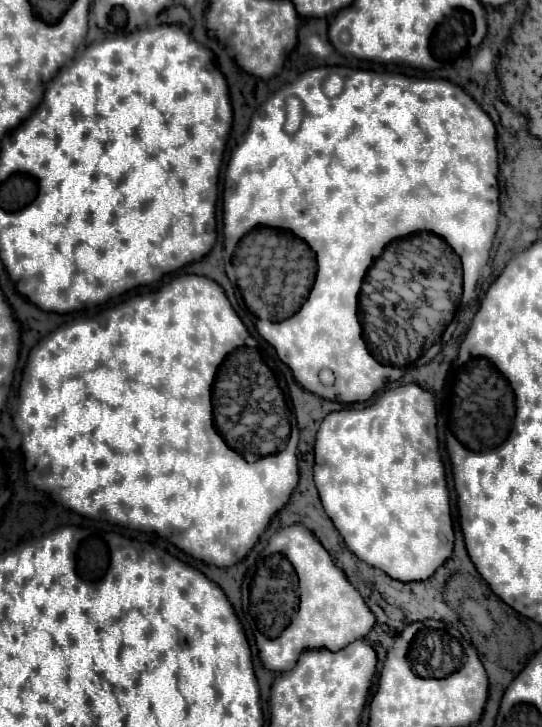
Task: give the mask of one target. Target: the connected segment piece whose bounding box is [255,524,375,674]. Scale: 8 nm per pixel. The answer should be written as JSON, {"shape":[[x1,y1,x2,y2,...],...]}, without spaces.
{"shape":[[293,524,275,532,267,544,267,552,283,554,293,564,299,578,299,610,295,620,275,639,255,630,259,658,269,672,279,674,291,670,295,666,295,660,299,660,299,652,305,652,307,648,327,648,331,652,337,652,339,648,345,648,359,638,367,638,375,624,375,616,365,606,359,592,347,582,345,574,333,564,327,550,307,528]]}

